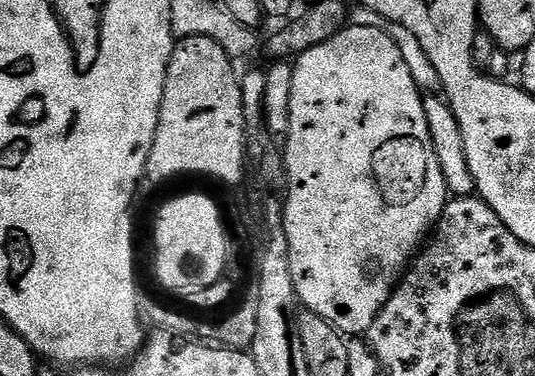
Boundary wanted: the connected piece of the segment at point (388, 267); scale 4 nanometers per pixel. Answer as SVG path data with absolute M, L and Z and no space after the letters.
M347 25L346 29L332 36L332 40L324 40L324 44L316 44L316 48L308 48L308 52L299 54L293 68L290 130L284 139L284 182L287 190L282 211L282 230L286 235L286 249L290 251L292 284L296 284L299 303L316 312L316 316L328 320L328 324L335 326L343 336L365 335L394 295L398 283L403 281L412 259L437 227L448 201L444 172L440 168L440 160L436 160L436 148L432 148L432 136L424 116L424 94L418 89L416 80L412 80L412 72L408 72L408 64L404 64L400 48L383 28Z

